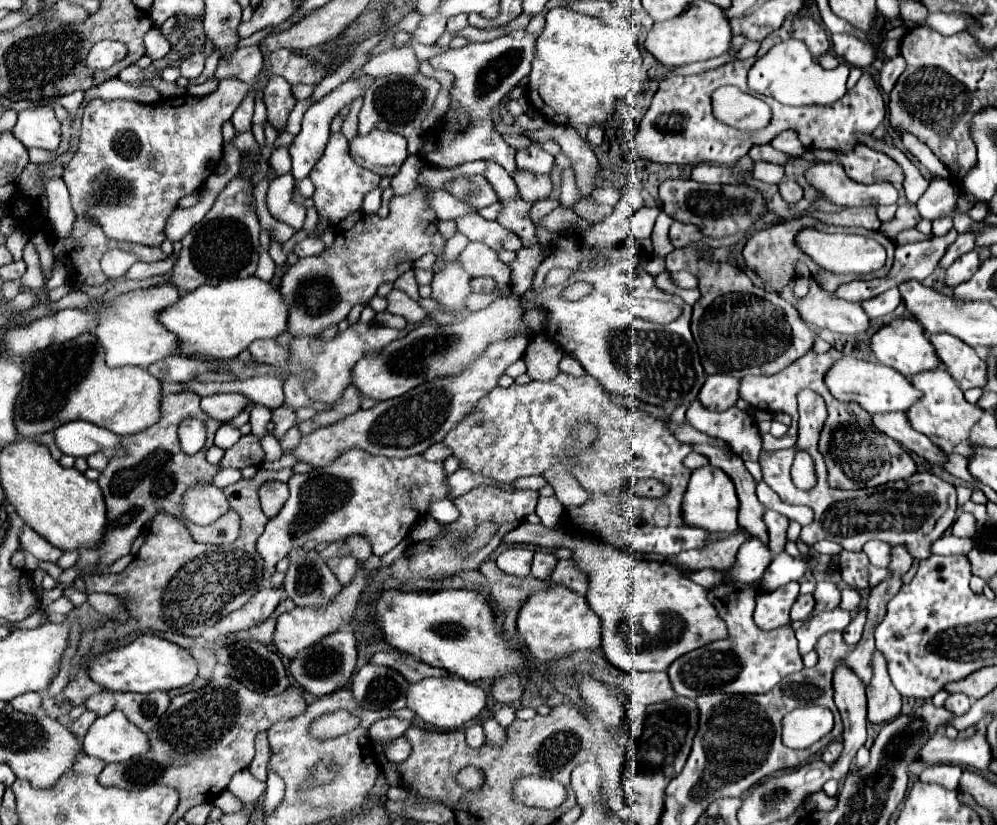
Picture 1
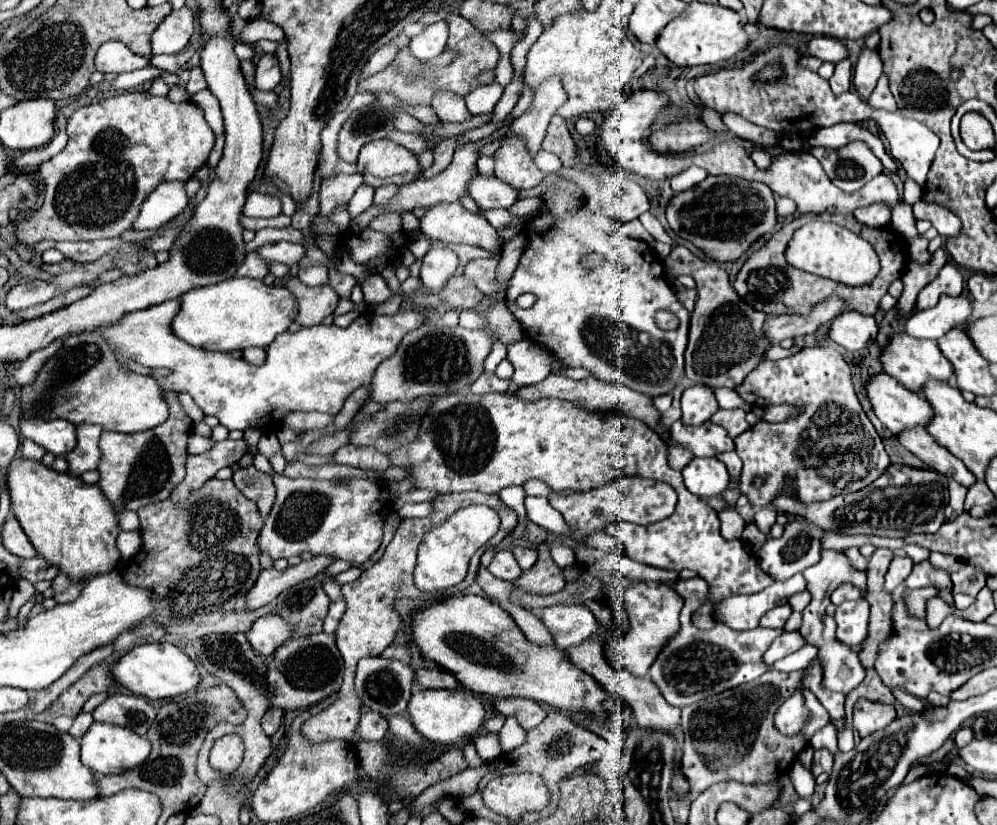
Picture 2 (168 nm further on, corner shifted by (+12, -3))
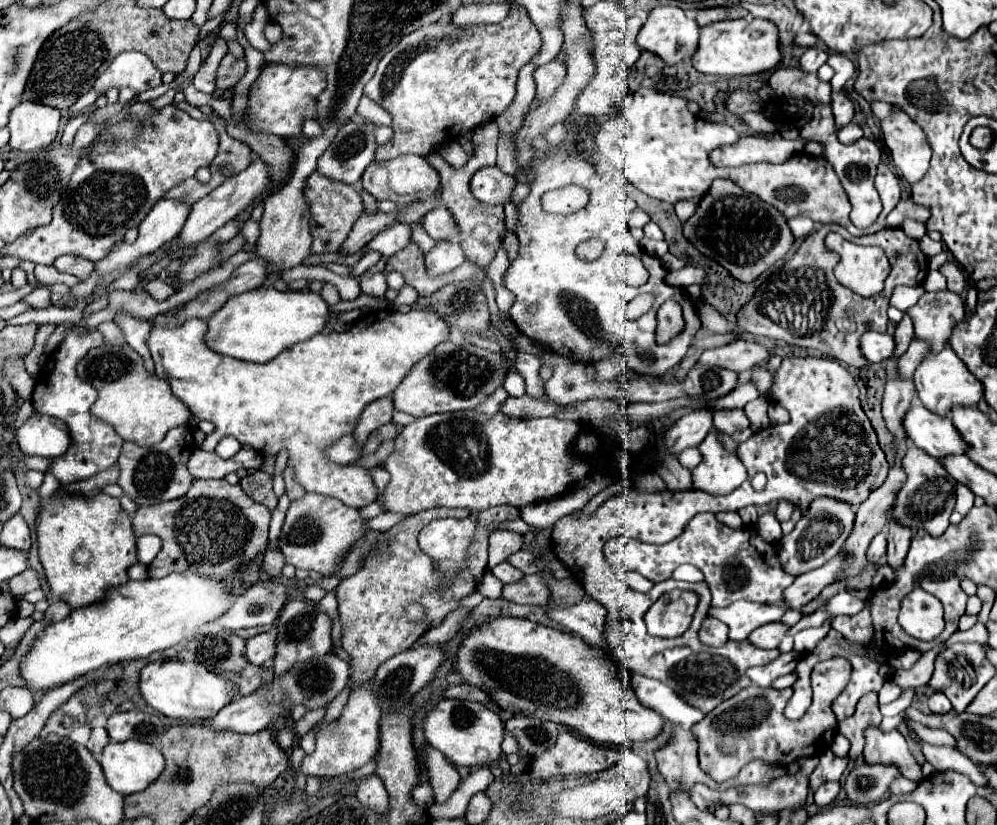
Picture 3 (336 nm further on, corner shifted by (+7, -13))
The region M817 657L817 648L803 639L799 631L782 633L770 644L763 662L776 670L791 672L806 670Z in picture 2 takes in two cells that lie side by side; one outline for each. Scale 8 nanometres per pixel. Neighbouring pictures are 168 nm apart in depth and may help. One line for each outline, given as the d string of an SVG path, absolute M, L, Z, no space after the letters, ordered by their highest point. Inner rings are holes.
M799 631L782 633L764 653L763 662L772 667L773 663L799 651L806 644L806 639L803 639Z
M807 643L795 653L780 659L773 663L773 668L776 670L791 672L798 670L806 670L810 664L817 657L817 648L811 643Z

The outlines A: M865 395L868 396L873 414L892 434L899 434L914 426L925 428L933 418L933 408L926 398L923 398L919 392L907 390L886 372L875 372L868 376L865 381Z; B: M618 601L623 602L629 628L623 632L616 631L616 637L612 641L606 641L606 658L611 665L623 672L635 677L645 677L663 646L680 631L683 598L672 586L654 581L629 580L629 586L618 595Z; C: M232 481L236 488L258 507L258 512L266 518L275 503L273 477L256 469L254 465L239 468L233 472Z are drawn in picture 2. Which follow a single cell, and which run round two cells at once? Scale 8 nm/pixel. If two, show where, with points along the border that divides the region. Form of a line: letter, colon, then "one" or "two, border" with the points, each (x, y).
A: one
B: one
C: one

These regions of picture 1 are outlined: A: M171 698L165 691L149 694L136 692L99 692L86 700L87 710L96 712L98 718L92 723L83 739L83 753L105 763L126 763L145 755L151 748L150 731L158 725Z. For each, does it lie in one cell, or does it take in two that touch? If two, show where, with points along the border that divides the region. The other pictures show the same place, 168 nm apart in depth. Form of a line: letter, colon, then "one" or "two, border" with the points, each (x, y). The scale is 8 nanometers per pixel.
A: two, border (99, 717), (113, 709), (117, 709), (148, 733)

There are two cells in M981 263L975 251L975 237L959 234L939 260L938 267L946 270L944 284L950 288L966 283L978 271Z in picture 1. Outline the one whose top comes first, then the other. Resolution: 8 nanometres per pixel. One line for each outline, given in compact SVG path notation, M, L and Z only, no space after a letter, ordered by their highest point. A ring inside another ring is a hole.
M971 233L959 234L939 260L938 267L947 270L960 256L975 251L975 237Z
M976 251L967 252L946 270L944 284L950 288L966 283L978 271L981 263Z

